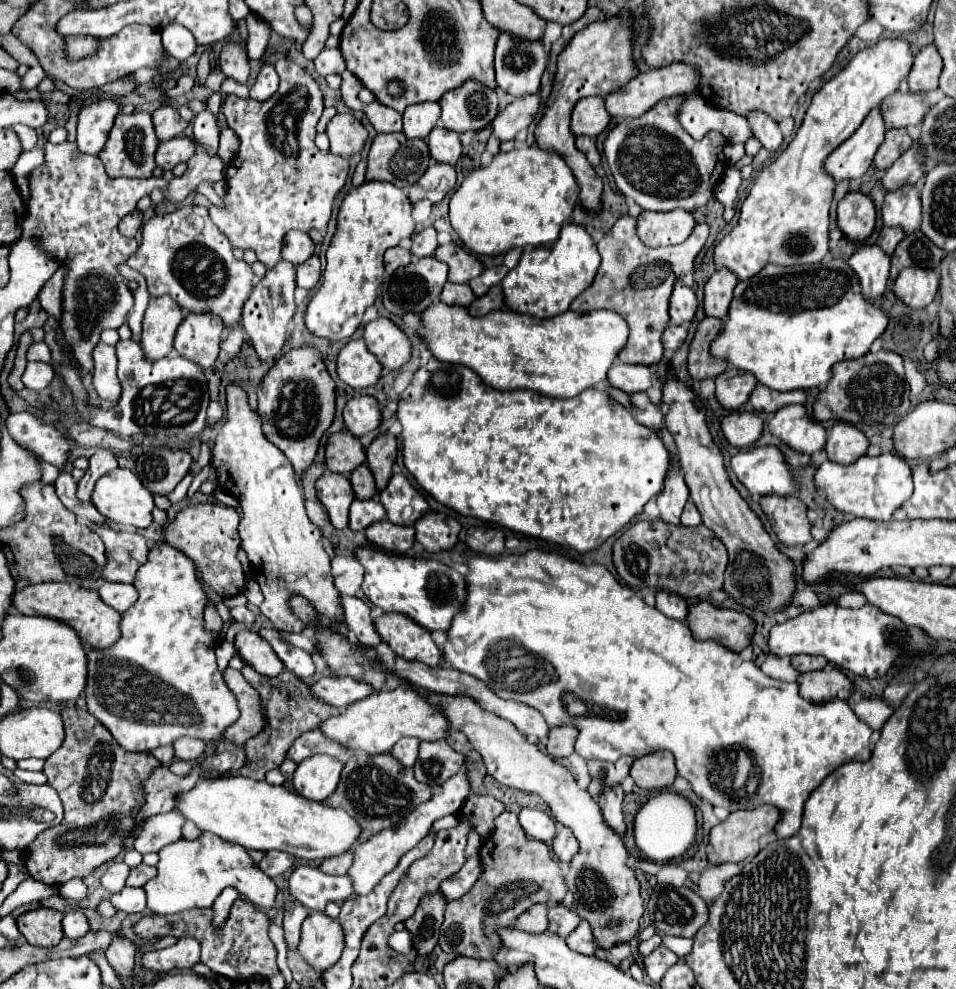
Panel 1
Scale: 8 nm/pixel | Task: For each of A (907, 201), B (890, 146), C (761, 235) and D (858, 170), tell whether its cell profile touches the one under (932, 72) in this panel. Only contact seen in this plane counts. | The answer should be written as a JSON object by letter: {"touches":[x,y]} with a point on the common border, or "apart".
{"A":"apart","B":"apart","C":{"touches":[912,64]},"D":"apart"}

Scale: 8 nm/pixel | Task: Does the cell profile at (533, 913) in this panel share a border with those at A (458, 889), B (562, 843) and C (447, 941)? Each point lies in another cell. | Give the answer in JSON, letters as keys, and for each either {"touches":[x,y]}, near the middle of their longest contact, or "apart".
{"A":"apart","B":"apart","C":{"touches":[528,908]}}

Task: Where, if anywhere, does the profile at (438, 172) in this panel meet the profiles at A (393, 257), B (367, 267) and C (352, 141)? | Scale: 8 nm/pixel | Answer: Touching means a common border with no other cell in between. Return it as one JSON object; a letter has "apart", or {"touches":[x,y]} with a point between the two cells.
{"A":"apart","B":{"touches":[408,196]},"C":"apart"}

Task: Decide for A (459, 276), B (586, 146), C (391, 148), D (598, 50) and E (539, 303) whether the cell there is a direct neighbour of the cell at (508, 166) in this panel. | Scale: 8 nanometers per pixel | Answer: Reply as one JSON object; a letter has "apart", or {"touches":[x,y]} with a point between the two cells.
{"A":{"touches":[469,251]},"B":"apart","C":"apart","D":{"touches":[566,165]},"E":{"touches":[547,246]}}

